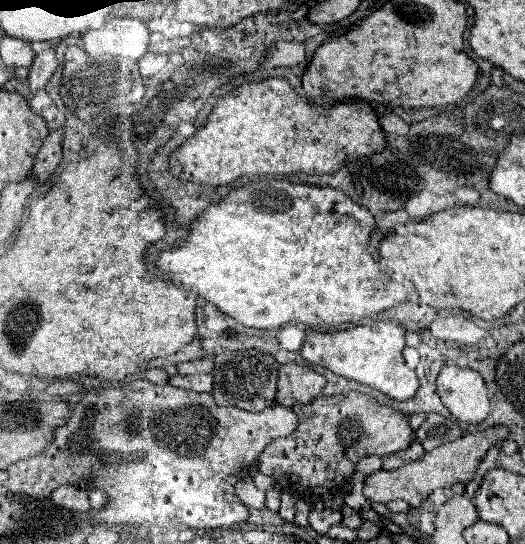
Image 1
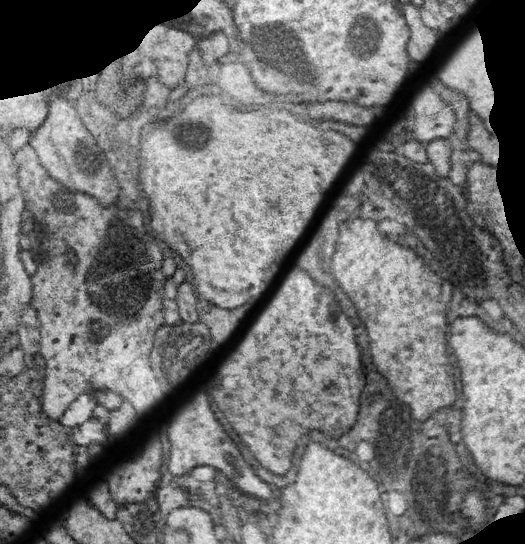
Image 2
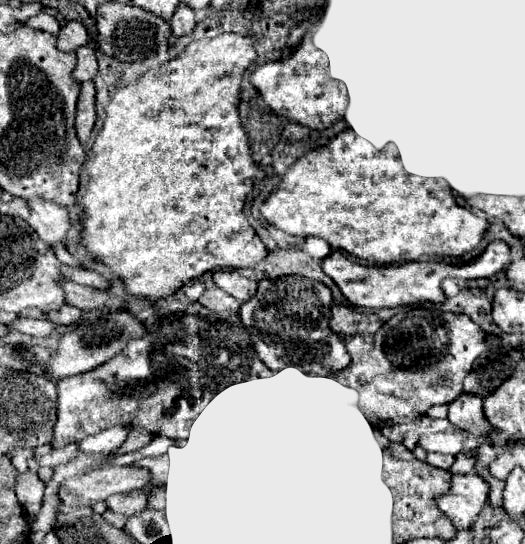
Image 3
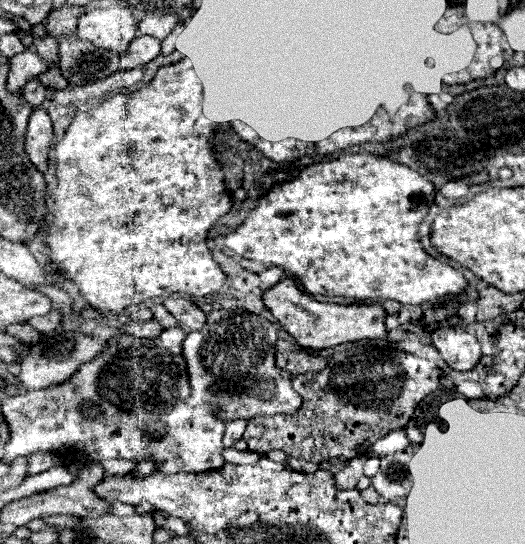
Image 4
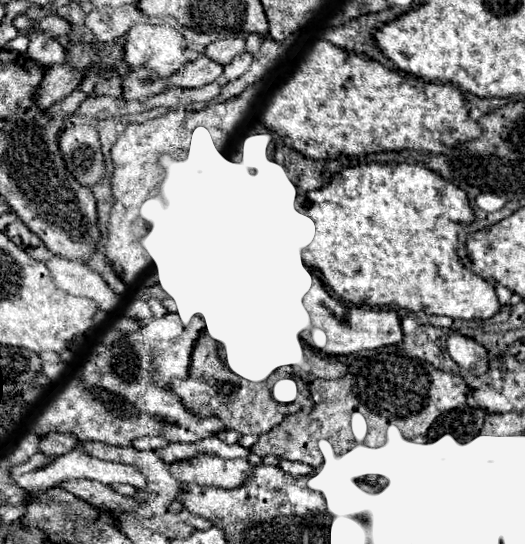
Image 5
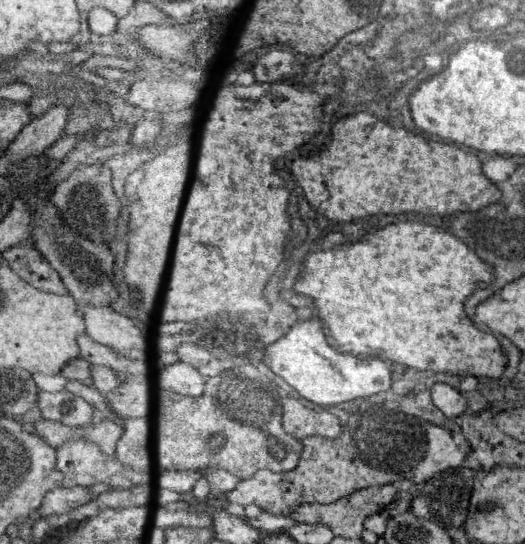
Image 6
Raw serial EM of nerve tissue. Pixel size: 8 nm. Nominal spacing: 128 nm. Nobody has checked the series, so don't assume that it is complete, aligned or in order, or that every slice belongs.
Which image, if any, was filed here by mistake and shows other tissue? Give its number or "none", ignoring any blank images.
none

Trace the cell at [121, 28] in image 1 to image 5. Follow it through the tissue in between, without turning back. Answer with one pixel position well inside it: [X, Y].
[159, 48]

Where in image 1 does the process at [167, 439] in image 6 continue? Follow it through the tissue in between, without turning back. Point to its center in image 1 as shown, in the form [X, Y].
[247, 379]

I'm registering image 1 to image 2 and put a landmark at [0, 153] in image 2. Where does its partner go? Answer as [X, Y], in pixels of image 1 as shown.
[1, 496]

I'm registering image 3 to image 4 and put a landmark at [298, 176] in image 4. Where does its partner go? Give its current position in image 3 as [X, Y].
[344, 143]

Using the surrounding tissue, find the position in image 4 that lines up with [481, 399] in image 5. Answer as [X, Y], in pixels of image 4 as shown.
[462, 386]

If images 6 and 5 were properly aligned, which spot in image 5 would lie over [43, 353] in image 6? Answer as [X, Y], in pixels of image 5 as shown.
[49, 328]

